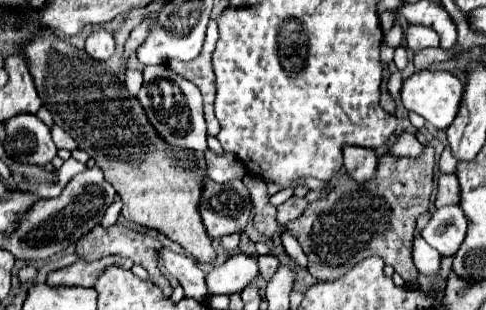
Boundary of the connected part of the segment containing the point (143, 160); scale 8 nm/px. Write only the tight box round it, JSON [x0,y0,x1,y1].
[23,35,215,263]

